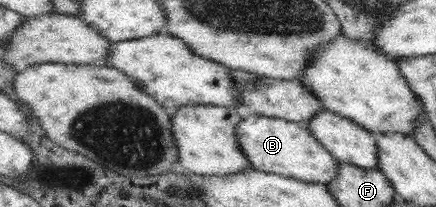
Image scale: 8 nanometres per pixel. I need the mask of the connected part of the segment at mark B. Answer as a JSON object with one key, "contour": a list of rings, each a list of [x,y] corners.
{"contour":[[[252,115],[242,120],[236,128],[239,142],[255,170],[284,177],[296,178],[303,182],[328,184],[339,174],[341,162],[331,154],[305,124]]]}

